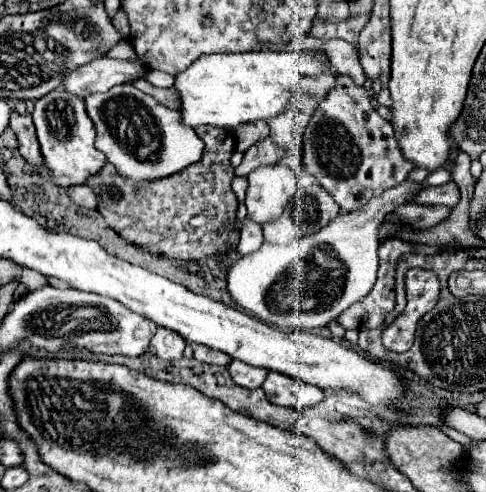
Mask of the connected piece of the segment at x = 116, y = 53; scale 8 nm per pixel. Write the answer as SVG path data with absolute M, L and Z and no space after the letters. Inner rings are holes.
M120 43L120 45L116 45L116 49L112 49L110 53L108 53L108 57L116 57L116 59L132 59L132 57L136 57L136 51L134 51L134 47L130 45L130 43Z

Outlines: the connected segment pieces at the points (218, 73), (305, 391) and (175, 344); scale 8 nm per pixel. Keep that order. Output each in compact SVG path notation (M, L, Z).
M248 51L248 53L228 53L228 55L202 55L192 63L186 71L178 73L174 79L174 89L180 93L180 119L182 125L198 127L198 125L214 125L236 129L240 123L272 119L280 111L284 111L286 99L292 97L294 91L302 91L314 97L324 97L334 87L334 73L324 69L328 63L326 57L310 55L306 51Z
M268 371L262 389L268 401L272 401L274 405L294 409L306 409L318 405L324 399L322 389L316 389L314 385L308 385L304 381L296 381L294 377L284 377L284 373L272 373L272 371Z
M158 327L156 335L154 335L152 341L150 341L150 349L152 349L160 359L166 359L166 361L182 359L184 347L186 347L184 337L180 337L178 333L172 333L170 329L164 329L164 327Z

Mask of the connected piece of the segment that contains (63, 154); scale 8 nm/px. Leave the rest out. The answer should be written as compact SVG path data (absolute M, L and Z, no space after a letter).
M54 89L52 93L34 103L32 119L36 125L44 163L50 169L56 185L66 189L86 183L90 175L102 169L106 157L94 147L96 127L92 125L92 119L86 113L86 103L80 101L80 97L72 97L72 93L68 93L66 89Z

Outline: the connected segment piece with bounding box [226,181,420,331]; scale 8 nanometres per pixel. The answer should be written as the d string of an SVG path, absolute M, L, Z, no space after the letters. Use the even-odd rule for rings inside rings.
M404 181L402 185L384 191L368 205L340 213L318 233L304 235L288 245L264 241L254 253L242 255L226 277L232 301L246 313L272 323L280 329L316 329L326 327L344 309L362 301L376 283L378 271L378 245L376 233L382 219L396 207L408 203L410 195L420 191L418 183Z

